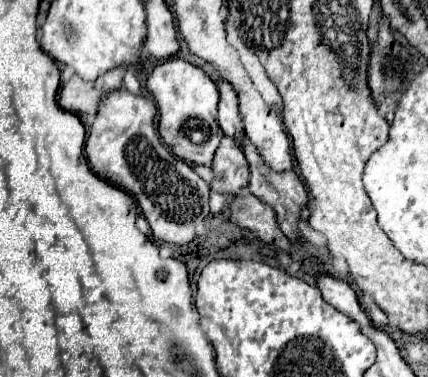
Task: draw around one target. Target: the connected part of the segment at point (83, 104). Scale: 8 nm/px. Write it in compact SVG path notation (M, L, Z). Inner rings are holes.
M115 68L113 72L99 76L93 84L85 84L79 76L73 76L59 94L59 106L67 112L95 116L103 98L123 86L123 74L125 68Z

